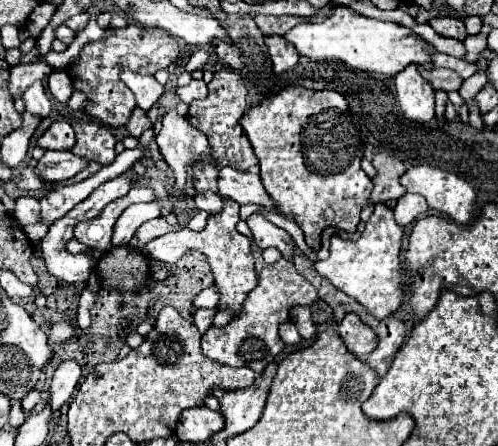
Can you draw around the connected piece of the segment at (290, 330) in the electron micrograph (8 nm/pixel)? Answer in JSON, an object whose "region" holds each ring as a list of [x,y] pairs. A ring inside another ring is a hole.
{"region":[[[291,320],[281,324],[281,340],[285,344],[299,344],[301,342],[301,336],[299,336],[299,332],[297,332],[297,328],[295,328],[295,324]]]}

